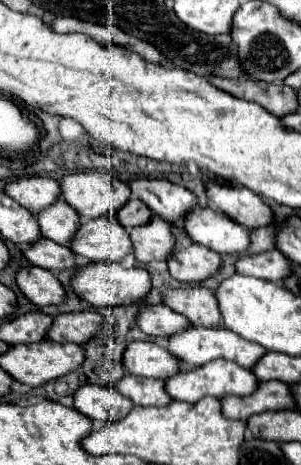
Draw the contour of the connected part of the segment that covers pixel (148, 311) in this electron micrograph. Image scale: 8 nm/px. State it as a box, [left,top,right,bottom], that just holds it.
[136,304,190,338]

